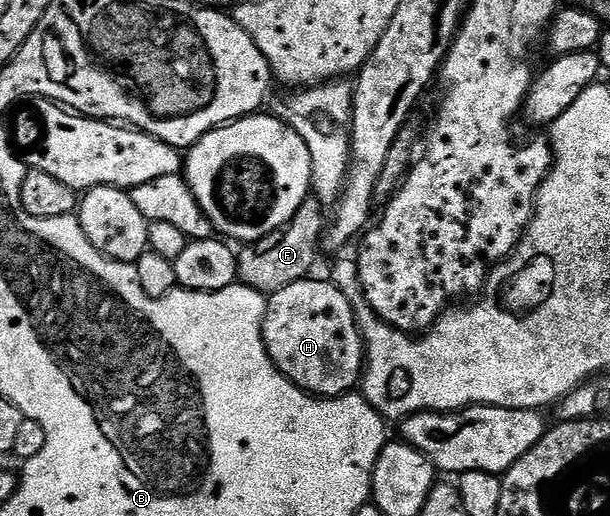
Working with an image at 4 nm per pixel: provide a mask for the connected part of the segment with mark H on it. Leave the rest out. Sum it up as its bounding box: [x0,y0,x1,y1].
[262,277,366,397]

